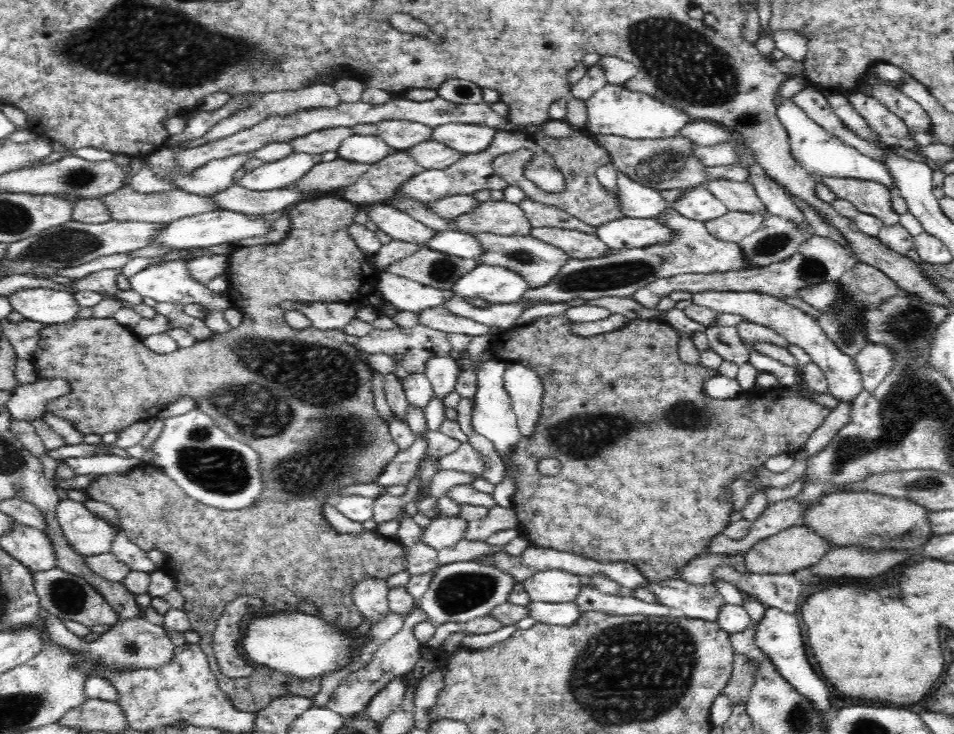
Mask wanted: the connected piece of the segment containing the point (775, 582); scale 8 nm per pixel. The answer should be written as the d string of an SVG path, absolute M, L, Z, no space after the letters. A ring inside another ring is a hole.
M728 564L720 565L711 572L712 581L725 580L765 607L776 608L788 614L794 613L802 594L802 582L796 576L802 574L740 573L736 567Z

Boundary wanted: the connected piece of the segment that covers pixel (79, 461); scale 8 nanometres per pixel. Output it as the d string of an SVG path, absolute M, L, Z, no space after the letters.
M115 454L82 455L81 457L64 458L59 463L66 463L68 467L72 467L75 475L92 474L96 476L127 472L142 464L139 458L132 458L132 456L122 458Z

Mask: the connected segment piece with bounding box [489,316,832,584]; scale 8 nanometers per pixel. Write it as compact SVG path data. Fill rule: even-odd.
M558 316L558 317L545 317L545 318L540 318L540 319L537 319L537 320L536 320L536 321L534 321L534 322L533 322L533 323L531 323L531 324L528 324L528 325L522 325L522 326L520 326L520 325L517 325L517 326L515 326L515 327L512 327L512 328L509 328L509 329L506 329L506 330L502 330L502 331L501 331L501 332L500 332L500 333L498 333L498 334L497 334L497 335L495 335L495 336L494 336L494 337L493 337L493 338L492 338L492 340L491 340L491 346L490 346L490 349L489 349L489 352L491 352L491 353L492 353L492 354L493 354L493 355L494 355L494 356L496 356L496 357L497 357L497 358L500 358L500 359L504 359L504 360L505 360L505 361L518 361L518 362L520 362L520 363L522 363L522 364L523 364L523 365L524 365L524 366L527 366L527 367L528 367L528 368L531 368L531 369L532 369L532 370L533 370L533 371L534 371L534 372L536 372L536 374L538 374L538 376L539 376L539 377L540 377L540 378L541 378L541 381L542 381L542 382L543 382L543 385L544 385L544 398L543 398L543 400L542 400L542 409L541 409L541 413L540 413L540 418L539 418L539 419L538 419L538 422L537 422L537 425L536 425L536 428L535 428L535 431L534 431L534 432L533 432L533 433L532 433L532 434L531 434L531 435L530 435L530 436L527 436L527 437L522 437L522 438L521 438L521 439L520 439L520 440L519 440L519 441L518 441L518 442L517 442L517 443L516 443L516 444L515 444L515 445L514 445L514 446L513 446L513 449L512 449L512 450L511 450L511 453L510 453L510 454L509 454L509 455L508 455L508 456L507 456L507 458L509 458L509 462L511 462L511 466L513 466L513 469L512 469L512 470L511 470L511 476L513 476L513 481L514 481L514 482L515 482L515 495L514 495L514 498L513 498L513 504L512 504L512 507L513 507L513 509L514 509L514 510L515 510L515 511L516 511L516 516L517 516L517 517L518 517L518 522L519 522L519 528L520 528L520 530L521 530L521 532L522 532L522 533L523 533L523 535L524 535L524 536L525 536L525 537L526 537L526 538L527 538L527 539L528 539L528 540L529 540L529 541L530 541L530 542L532 542L532 543L534 543L534 544L535 544L535 545L536 545L536 546L540 546L540 547L544 547L544 548L551 548L551 549L554 549L554 550L557 550L557 551L560 551L560 552L569 552L569 553L574 553L574 554L580 554L580 555L582 555L582 556L584 556L584 557L586 557L586 558L592 558L592 559L594 559L594 560L596 560L596 561L602 561L602 562L618 562L618 561L622 561L622 562L627 562L627 563L628 563L628 564L633 564L633 565L634 565L634 566L635 566L635 567L636 567L636 568L637 568L637 569L638 569L638 570L639 570L639 571L640 571L640 572L641 572L641 575L642 575L642 576L644 576L644 578L646 578L646 580L647 580L647 582L650 582L650 584L651 584L651 583L654 583L654 582L660 582L660 581L662 581L662 580L666 580L666 579L668 579L668 578L670 578L670 579L678 579L678 572L680 572L680 570L682 570L682 568L684 568L684 566L688 566L688 564L690 564L690 560L692 560L692 558L696 558L696 556L702 556L702 554L708 554L708 552L709 552L709 550L708 550L708 542L710 542L710 540L712 540L712 538L714 538L714 537L716 537L716 536L717 536L717 535L720 535L720 534L721 534L721 533L723 533L723 531L724 531L724 530L725 530L725 528L726 528L726 527L727 527L727 526L728 526L728 525L729 525L729 516L730 516L730 513L731 513L731 512L732 512L732 511L733 511L733 498L732 498L732 495L733 495L733 494L732 494L732 489L733 489L733 488L731 488L731 486L732 486L732 484L733 484L733 482L734 482L734 481L735 481L735 480L736 480L736 478L735 478L735 476L736 476L736 475L737 475L737 474L740 474L740 473L741 473L741 472L746 472L746 470L751 470L751 471L753 471L753 472L754 472L754 473L755 473L755 468L756 468L756 467L759 467L759 466L760 466L760 465L764 465L764 462L766 462L766 460L768 460L768 458L770 458L770 457L771 457L771 456L774 456L774 455L777 455L777 454L782 454L782 453L786 453L786 454L790 454L790 455L794 455L794 454L796 454L796 453L797 453L797 452L798 452L798 451L799 451L799 450L800 450L800 449L801 449L801 448L802 448L802 447L803 447L803 446L804 446L804 444L806 444L806 441L807 441L807 440L808 440L808 438L810 438L810 435L811 435L811 434L812 434L812 433L813 433L813 432L814 432L814 431L815 431L815 430L816 430L816 429L817 429L817 428L818 428L818 427L819 427L819 426L820 426L820 425L821 425L821 424L822 424L822 423L823 423L823 422L824 422L824 419L825 419L825 418L826 418L826 417L827 417L827 416L828 416L828 415L829 415L829 414L830 414L830 413L831 413L831 412L832 412L832 410L830 410L830 409L829 409L829 408L824 408L824 407L823 407L823 406L822 406L822 405L821 405L821 404L820 404L820 403L816 403L816 401L812 401L812 397L810 397L810 394L812 394L812 391L810 391L810 389L808 389L808 386L807 386L807 384L805 384L805 380L803 380L803 375L802 375L802 382L800 382L800 386L799 386L799 388L798 388L798 389L797 389L797 390L796 390L796 391L790 391L790 389L788 389L788 388L786 388L786 386L784 386L784 387L780 387L780 386L778 386L778 387L777 387L777 388L774 388L774 389L768 389L768 390L762 390L762 391L759 391L759 390L755 390L755 391L754 391L754 390L752 390L752 389L751 389L751 390L749 390L749 391L747 391L747 390L744 390L744 391L743 391L743 392L742 392L742 393L741 393L741 394L738 394L738 397L737 397L737 398L728 398L728 399L725 399L725 400L714 400L714 399L712 399L712 398L709 398L709 397L706 397L706 395L704 395L704 389L702 389L702 385L703 385L703 384L704 384L704 383L705 383L705 382L706 382L706 381L707 381L707 380L708 380L708 379L709 379L709 378L710 378L710 377L714 377L714 376L716 376L716 375L718 375L718 371L716 371L716 370L713 370L713 369L712 369L712 368L707 368L707 367L706 367L706 366L702 366L702 365L701 365L701 363L700 363L700 364L688 364L688 363L684 363L684 362L682 362L682 360L680 360L680 357L679 357L679 348L678 348L678 340L680 340L680 336L681 336L681 334L679 334L679 332L678 332L678 331L676 331L676 330L675 330L675 329L672 329L672 328L671 328L671 327L670 327L670 326L669 326L669 325L668 325L668 324L667 324L667 323L665 323L665 322L664 322L664 320L663 320L663 321L662 321L662 322L653 322L653 321L652 321L652 320L640 320L640 319L638 319L638 320L636 320L636 319L635 319L635 320L632 320L632 321L630 321L630 322L629 322L629 324L626 324L626 326L624 326L624 328L622 328L622 329L621 329L621 330L614 330L614 331L613 331L613 332L610 332L610 333L607 333L607 334L600 334L600 335L599 335L599 336L596 336L596 337L591 337L591 338L590 338L590 339L586 339L586 338L582 338L582 337L580 337L580 336L578 336L578 335L576 335L576 334L574 334L574 333L572 333L572 325L570 325L570 320L569 320L569 319L568 319L568 318L567 318L567 317L566 317L566 316ZM550 457L552 457L552 458L556 458L556 460L559 460L559 461L560 461L560 464L562 464L562 468L560 468L560 470L559 470L559 472L558 472L558 474L556 474L556 475L554 475L554 476L545 476L545 475L544 475L544 474L542 474L542 472L540 472L540 470L538 470L538 462L540 462L540 460L542 460L542 458L550 458Z

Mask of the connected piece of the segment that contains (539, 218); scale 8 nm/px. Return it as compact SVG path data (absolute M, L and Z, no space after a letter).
M528 197L520 202L520 208L524 211L525 217L534 228L554 226L566 230L579 230L580 232L596 235L596 227L582 222L578 217L573 217L565 210L557 206L548 206L536 202Z

